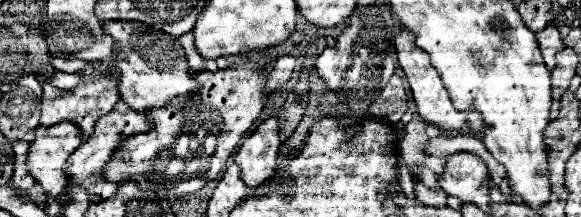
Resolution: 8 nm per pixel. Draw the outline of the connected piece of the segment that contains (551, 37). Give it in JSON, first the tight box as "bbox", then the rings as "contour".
{"bbox":[536,26,564,70],"contour":[[[546,26],[544,30],[536,32],[536,42],[540,46],[540,52],[544,56],[544,62],[546,62],[546,68],[552,70],[554,68],[554,56],[556,52],[564,50],[564,44],[562,44],[562,36],[560,32],[556,30],[556,26]]]}

